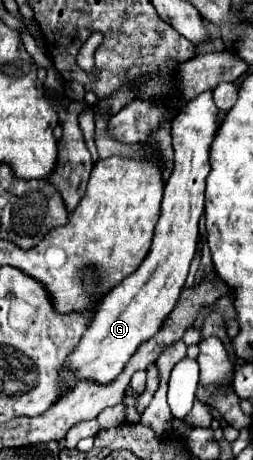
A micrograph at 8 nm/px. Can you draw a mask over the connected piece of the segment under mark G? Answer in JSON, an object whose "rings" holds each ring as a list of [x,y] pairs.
{"rings":[[[208,89],[196,99],[188,101],[184,109],[172,119],[174,169],[164,189],[162,215],[154,231],[152,249],[142,261],[142,265],[100,301],[100,307],[96,309],[90,327],[68,357],[68,371],[64,373],[68,391],[80,379],[94,379],[104,383],[120,375],[120,371],[136,353],[140,343],[154,337],[168,313],[174,309],[196,251],[198,223],[204,215],[204,179],[210,173],[208,149],[218,129],[218,115],[220,111],[214,105],[212,91]]]}

